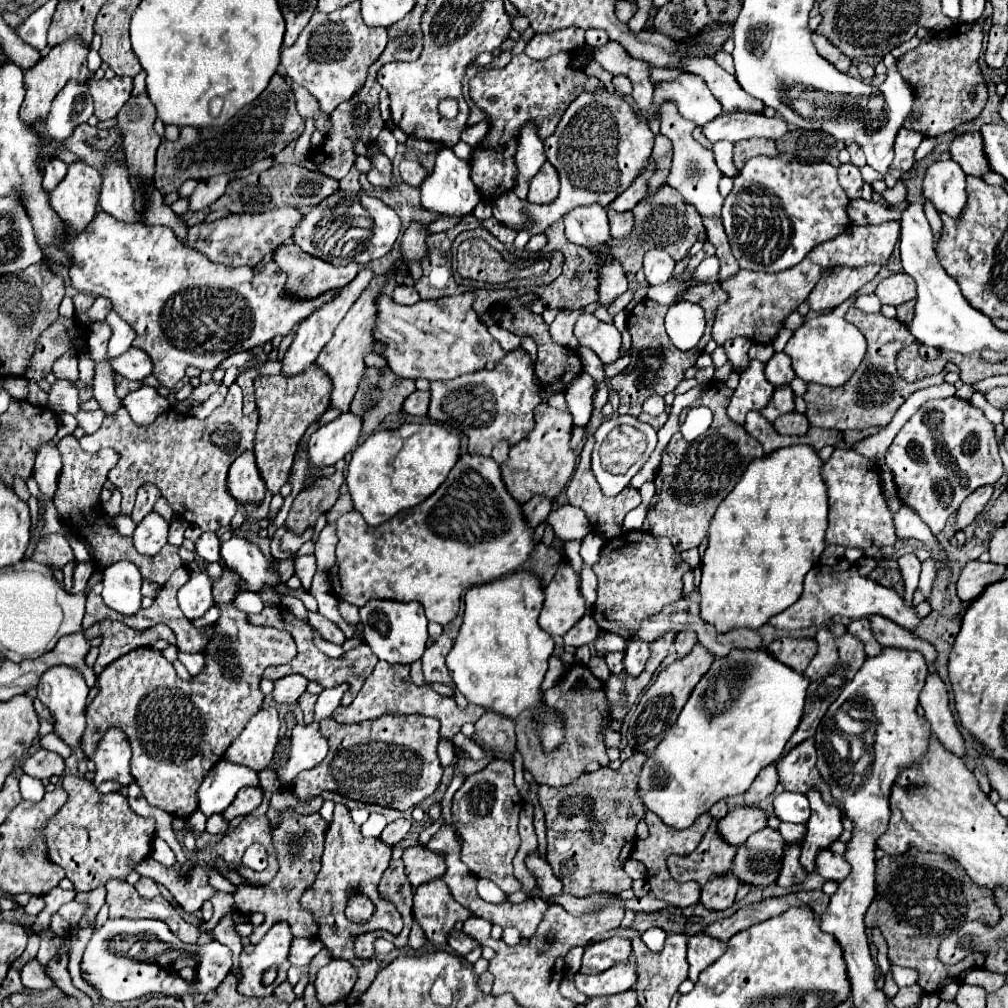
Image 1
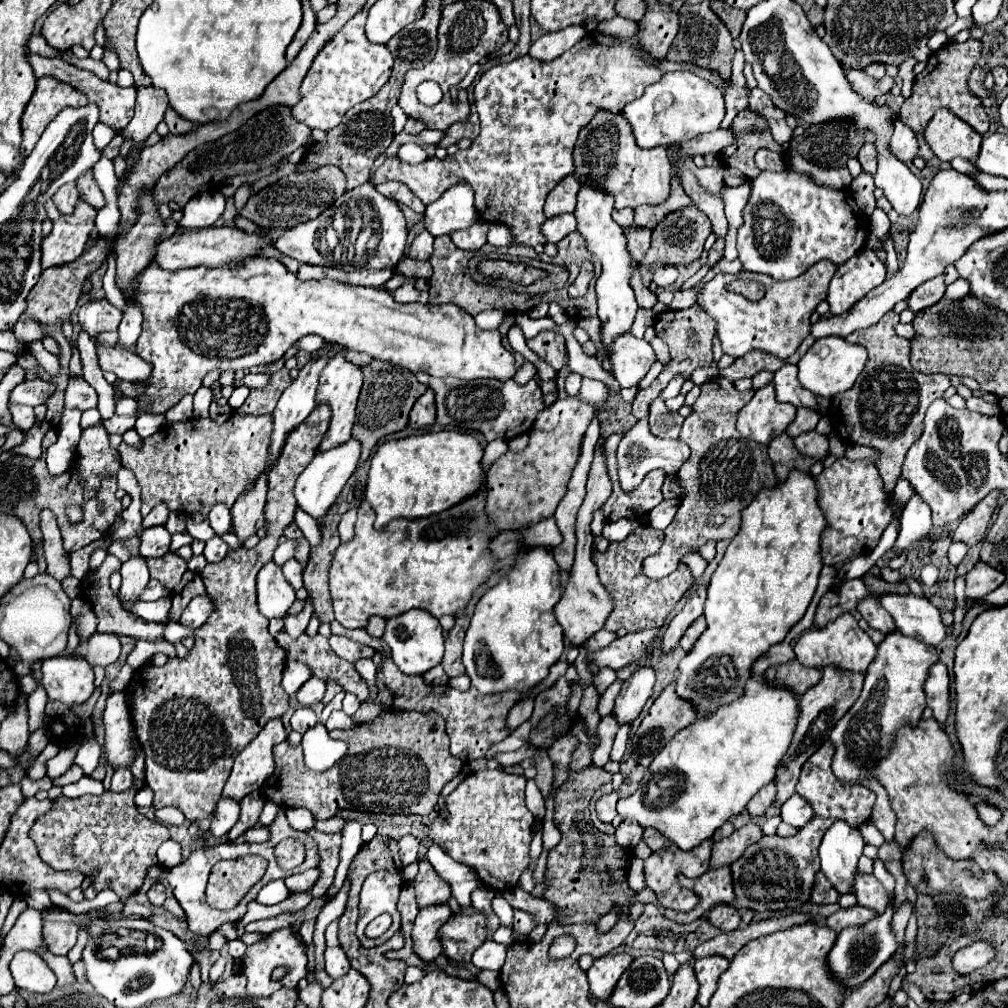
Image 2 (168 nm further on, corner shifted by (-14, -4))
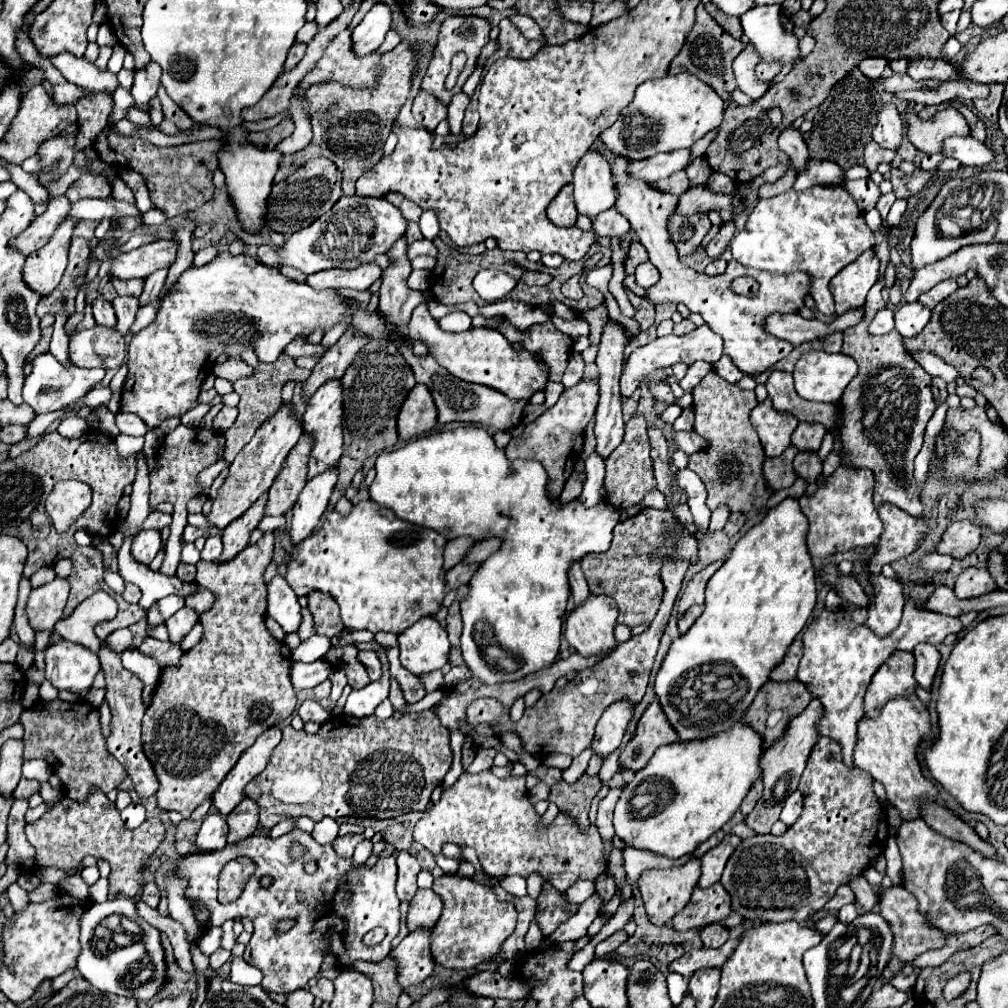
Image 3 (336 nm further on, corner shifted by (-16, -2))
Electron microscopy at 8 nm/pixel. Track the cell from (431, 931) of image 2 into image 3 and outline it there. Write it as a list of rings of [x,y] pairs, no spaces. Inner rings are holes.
[[[416,931],[416,935],[408,935],[398,947],[390,951],[390,957],[396,961],[398,983],[402,989],[418,985],[432,975],[434,963],[432,955],[428,955],[428,943],[430,931]]]

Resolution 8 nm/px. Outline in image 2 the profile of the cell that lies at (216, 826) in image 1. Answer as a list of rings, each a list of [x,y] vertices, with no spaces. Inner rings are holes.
[[[254,827],[254,829],[248,829],[242,837],[244,837],[244,841],[248,841],[248,843],[262,843],[262,841],[266,841],[266,839],[270,837],[270,833],[268,833],[268,829],[264,829],[264,827]]]

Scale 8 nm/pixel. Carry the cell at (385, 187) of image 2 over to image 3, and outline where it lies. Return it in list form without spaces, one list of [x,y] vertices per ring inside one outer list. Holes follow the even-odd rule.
[[[392,193],[392,195],[386,195],[386,199],[388,199],[392,205],[396,205],[396,207],[402,211],[402,217],[404,217],[406,221],[418,221],[418,219],[420,219],[420,215],[422,215],[420,207],[416,207],[412,201],[404,199],[402,195]]]

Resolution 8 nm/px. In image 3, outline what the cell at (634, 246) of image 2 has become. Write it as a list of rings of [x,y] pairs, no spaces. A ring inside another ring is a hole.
[[[632,243],[628,249],[628,257],[626,257],[626,275],[634,275],[634,269],[638,267],[638,263],[646,261],[648,253],[640,247],[640,243]]]

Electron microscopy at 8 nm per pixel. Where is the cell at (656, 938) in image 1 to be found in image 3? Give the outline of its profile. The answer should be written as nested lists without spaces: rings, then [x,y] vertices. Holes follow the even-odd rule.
[[[668,973],[668,997],[674,1007],[682,1003],[682,999],[688,995],[688,983],[678,973]]]

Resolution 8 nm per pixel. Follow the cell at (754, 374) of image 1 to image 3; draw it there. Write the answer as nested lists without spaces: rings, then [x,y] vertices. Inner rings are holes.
[[[764,401],[752,409],[750,423],[760,437],[764,455],[778,457],[790,445],[790,435],[794,433],[798,419],[794,415],[780,415],[774,411],[772,403]]]

